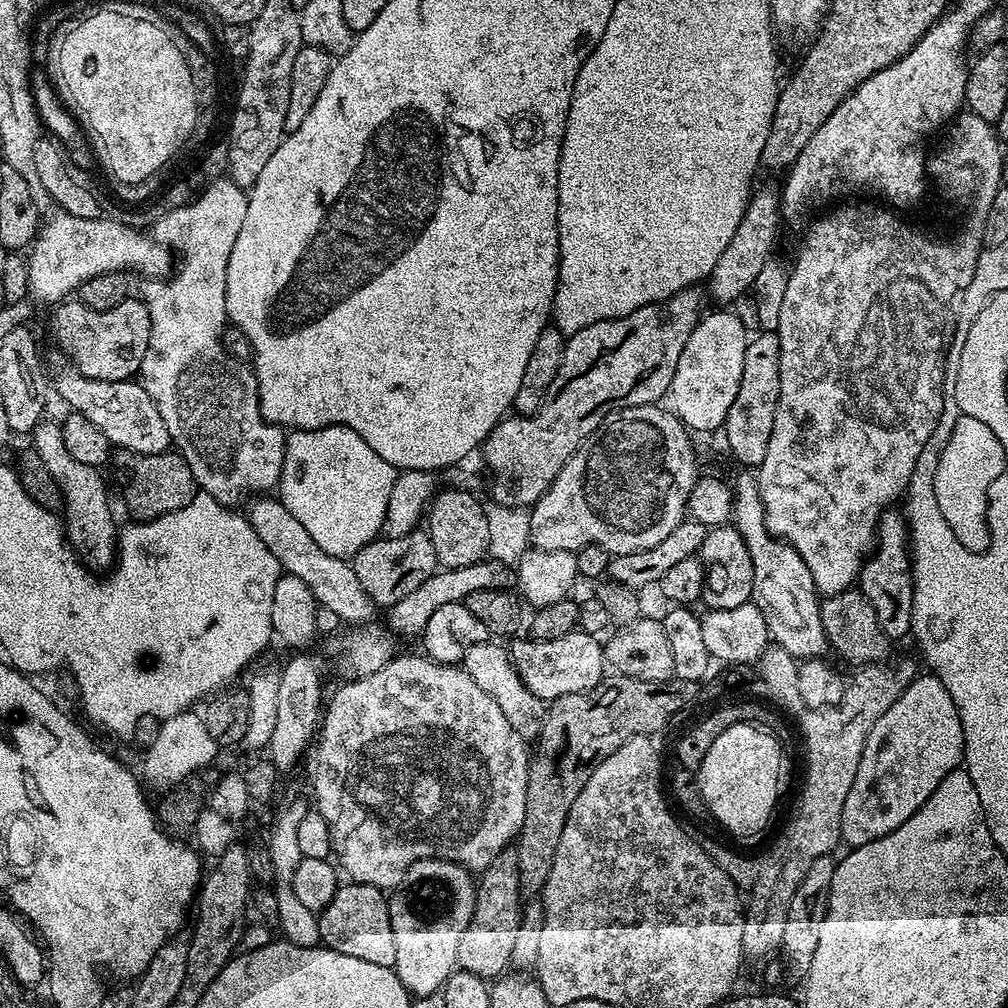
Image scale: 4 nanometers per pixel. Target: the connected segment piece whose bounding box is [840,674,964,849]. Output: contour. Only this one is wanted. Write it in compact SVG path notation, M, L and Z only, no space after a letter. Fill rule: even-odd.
M931 674L917 675L908 685L908 689L899 696L874 722L870 734L866 738L866 746L862 750L862 758L858 762L858 774L854 778L854 786L850 786L850 794L846 794L846 806L842 806L841 841L849 843L853 848L866 846L866 842L874 842L902 826L910 814L914 814L938 790L938 782L946 778L946 774L957 771L964 758L964 735L958 706L954 706L954 698L950 698L950 690L942 686L937 676Z

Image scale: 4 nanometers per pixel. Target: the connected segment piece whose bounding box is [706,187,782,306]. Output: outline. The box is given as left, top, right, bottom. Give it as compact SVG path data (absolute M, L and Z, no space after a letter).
M757 187L750 195L742 220L739 222L734 237L723 250L722 255L715 263L714 270L706 281L706 287L711 296L720 304L728 306L746 292L751 291L756 276L764 264L771 259L774 240L778 236L779 228L782 228L780 214L780 195L777 189Z

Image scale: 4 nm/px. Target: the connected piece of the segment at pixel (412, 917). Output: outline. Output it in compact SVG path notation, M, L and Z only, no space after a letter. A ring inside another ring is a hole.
M419 860L410 866L398 890L388 896L390 910L390 926L394 930L394 947L396 951L396 967L394 975L405 993L417 996L435 996L448 981L448 975L457 971L458 942L462 934L466 934L466 926L470 926L470 918L474 914L476 901L476 880L473 873L461 864L449 860Z

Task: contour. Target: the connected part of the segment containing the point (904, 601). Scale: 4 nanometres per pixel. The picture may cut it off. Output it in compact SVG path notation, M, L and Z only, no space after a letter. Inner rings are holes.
M899 511L883 512L876 538L878 543L860 569L858 587L874 606L878 626L882 626L889 640L899 642L912 630L912 558L908 543L908 521Z

